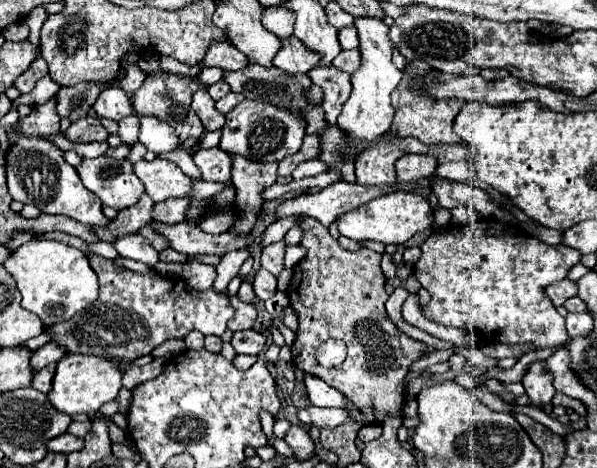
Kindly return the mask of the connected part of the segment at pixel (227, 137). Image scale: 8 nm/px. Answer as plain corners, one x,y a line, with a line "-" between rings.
246,99
226,115
226,125
222,129
222,139
218,147
222,151
236,153
258,163
280,163
284,157
300,151
304,129
306,125
300,115
292,115
284,109
276,109
264,101

